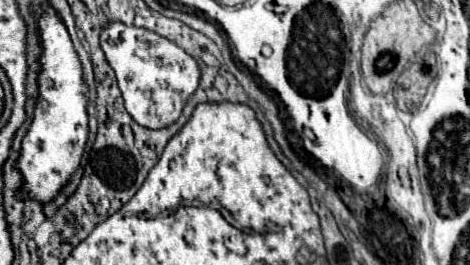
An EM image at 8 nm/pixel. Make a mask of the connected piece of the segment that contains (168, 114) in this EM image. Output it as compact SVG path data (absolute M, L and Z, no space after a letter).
M107 22L101 28L99 42L117 76L119 90L131 118L145 128L165 128L173 124L199 84L197 62L171 40L123 22Z

